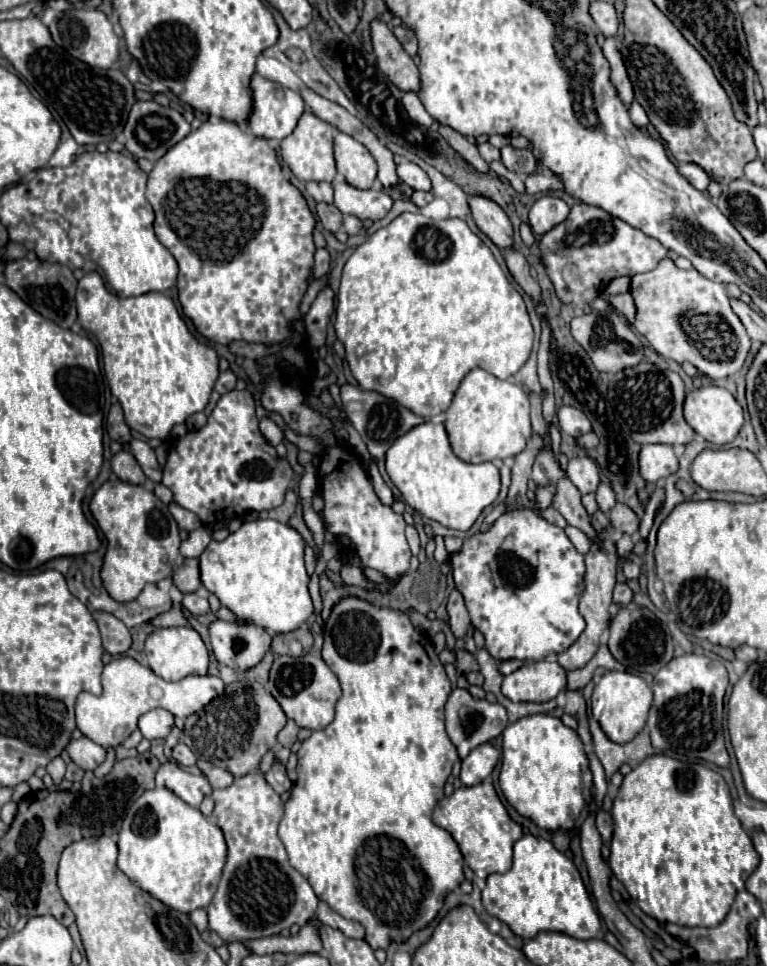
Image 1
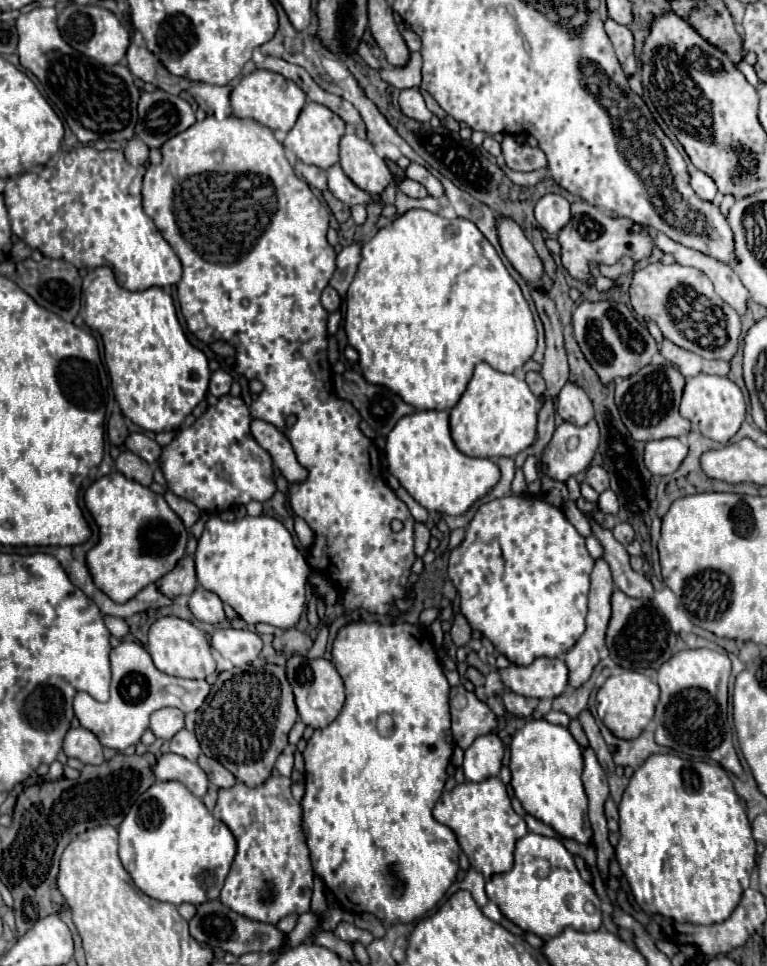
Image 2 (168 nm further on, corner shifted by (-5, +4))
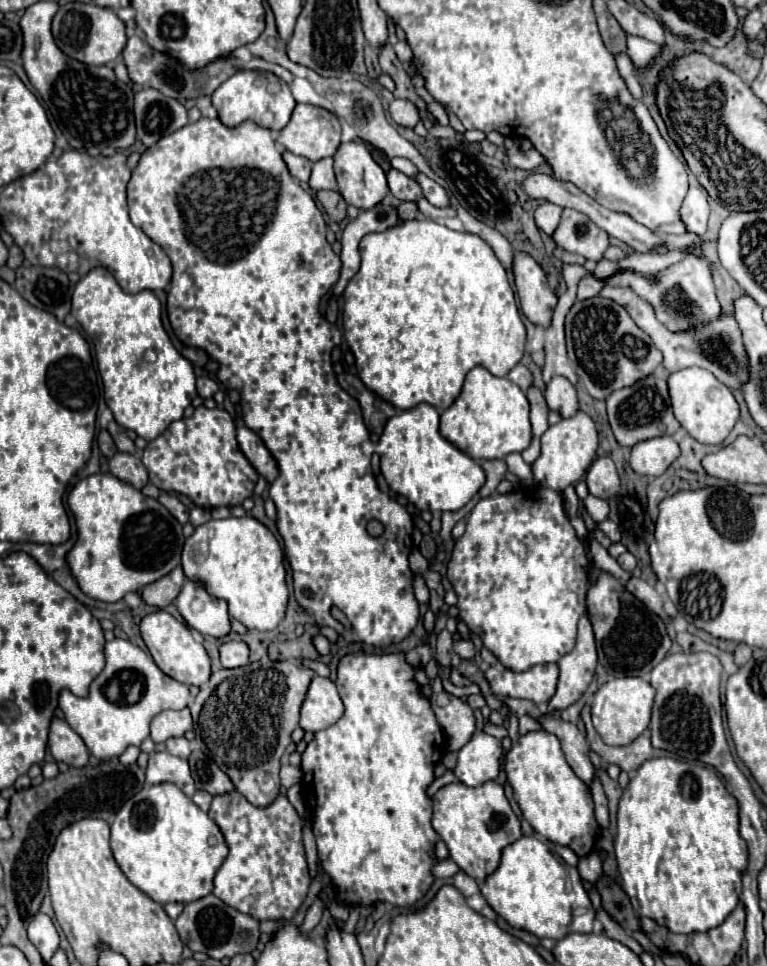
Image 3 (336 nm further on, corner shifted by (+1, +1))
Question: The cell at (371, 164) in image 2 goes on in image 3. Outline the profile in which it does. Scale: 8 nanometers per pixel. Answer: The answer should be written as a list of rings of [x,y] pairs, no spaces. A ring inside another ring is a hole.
[[[354,140],[348,144],[342,144],[336,154],[334,154],[334,174],[338,180],[338,190],[344,196],[348,204],[354,204],[360,210],[374,208],[386,194],[388,194],[388,184],[386,184],[386,174],[384,170],[374,162],[370,156],[366,144],[362,140]]]

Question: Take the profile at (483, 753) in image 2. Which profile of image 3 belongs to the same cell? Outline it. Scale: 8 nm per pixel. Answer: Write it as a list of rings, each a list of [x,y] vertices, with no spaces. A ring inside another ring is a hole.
[[[478,732],[458,752],[458,764],[454,774],[466,786],[480,786],[488,780],[496,780],[500,772],[502,742],[486,732]]]

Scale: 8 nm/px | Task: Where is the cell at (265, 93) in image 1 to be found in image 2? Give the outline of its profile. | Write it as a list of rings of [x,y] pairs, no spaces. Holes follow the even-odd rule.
[[[256,69],[240,79],[240,83],[232,89],[230,93],[230,103],[234,109],[234,115],[240,119],[254,119],[270,129],[282,129],[290,131],[306,103],[304,91],[290,79],[266,71],[266,69]]]

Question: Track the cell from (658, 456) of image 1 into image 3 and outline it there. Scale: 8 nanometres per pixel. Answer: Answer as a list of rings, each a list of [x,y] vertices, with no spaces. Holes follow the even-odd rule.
[[[660,436],[650,438],[644,442],[638,442],[632,448],[630,466],[642,476],[656,478],[664,474],[664,470],[680,456],[680,448],[676,446],[676,440],[672,436]]]

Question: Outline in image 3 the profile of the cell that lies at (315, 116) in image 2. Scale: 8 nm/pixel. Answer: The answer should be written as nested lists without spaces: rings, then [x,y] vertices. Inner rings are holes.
[[[298,104],[290,122],[278,134],[278,144],[310,162],[334,156],[340,146],[340,124],[336,116],[312,104]]]

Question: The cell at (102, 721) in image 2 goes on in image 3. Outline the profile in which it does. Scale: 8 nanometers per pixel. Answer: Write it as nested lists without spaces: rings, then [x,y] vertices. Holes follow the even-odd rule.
[[[114,638],[106,642],[106,668],[92,682],[88,698],[72,696],[72,692],[62,690],[60,710],[64,712],[66,722],[72,730],[84,740],[90,754],[106,760],[120,756],[130,744],[140,746],[148,738],[150,720],[162,710],[184,710],[190,702],[190,690],[186,684],[166,676],[152,660],[150,654],[140,650],[128,640]]]

